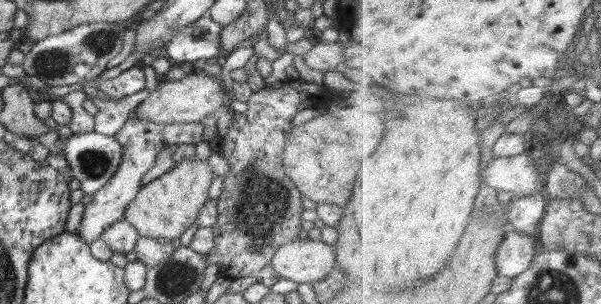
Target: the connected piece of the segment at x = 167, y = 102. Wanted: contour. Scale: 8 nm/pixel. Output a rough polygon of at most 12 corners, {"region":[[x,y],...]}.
{"region":[[196,71],[161,82],[134,117],[201,122],[229,96],[219,78]]}

